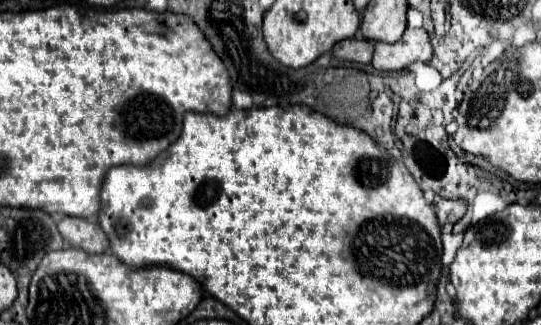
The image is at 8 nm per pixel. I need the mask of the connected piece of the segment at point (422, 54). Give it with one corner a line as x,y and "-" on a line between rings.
407,29
397,43
375,43
371,65
377,71
401,71
411,63
429,63
433,57
431,41
425,29

